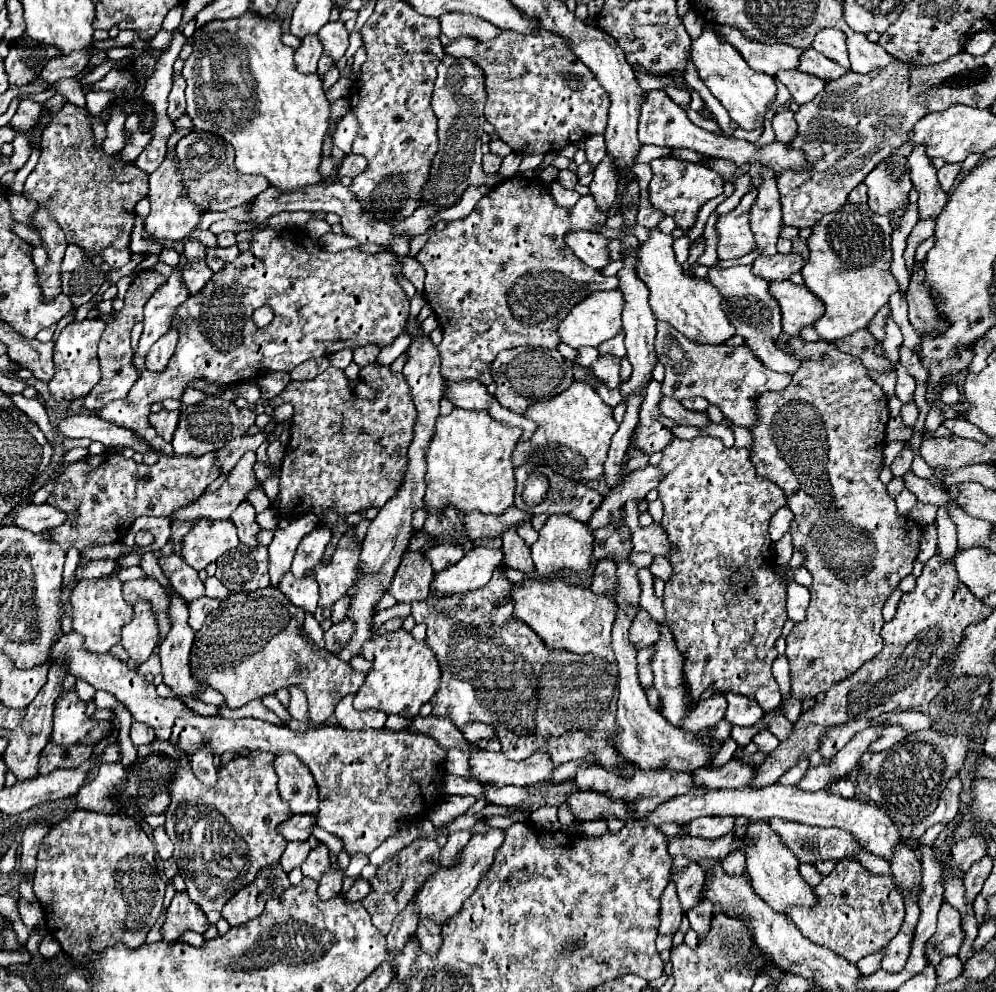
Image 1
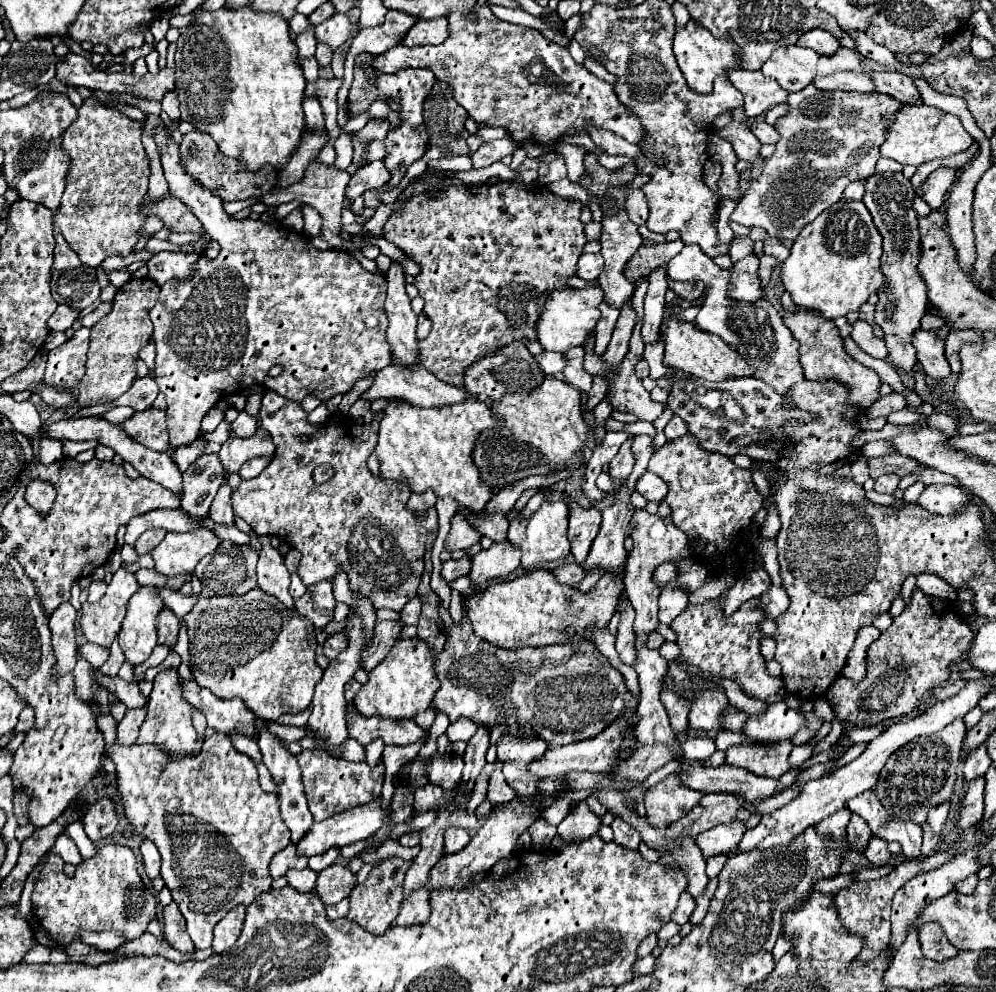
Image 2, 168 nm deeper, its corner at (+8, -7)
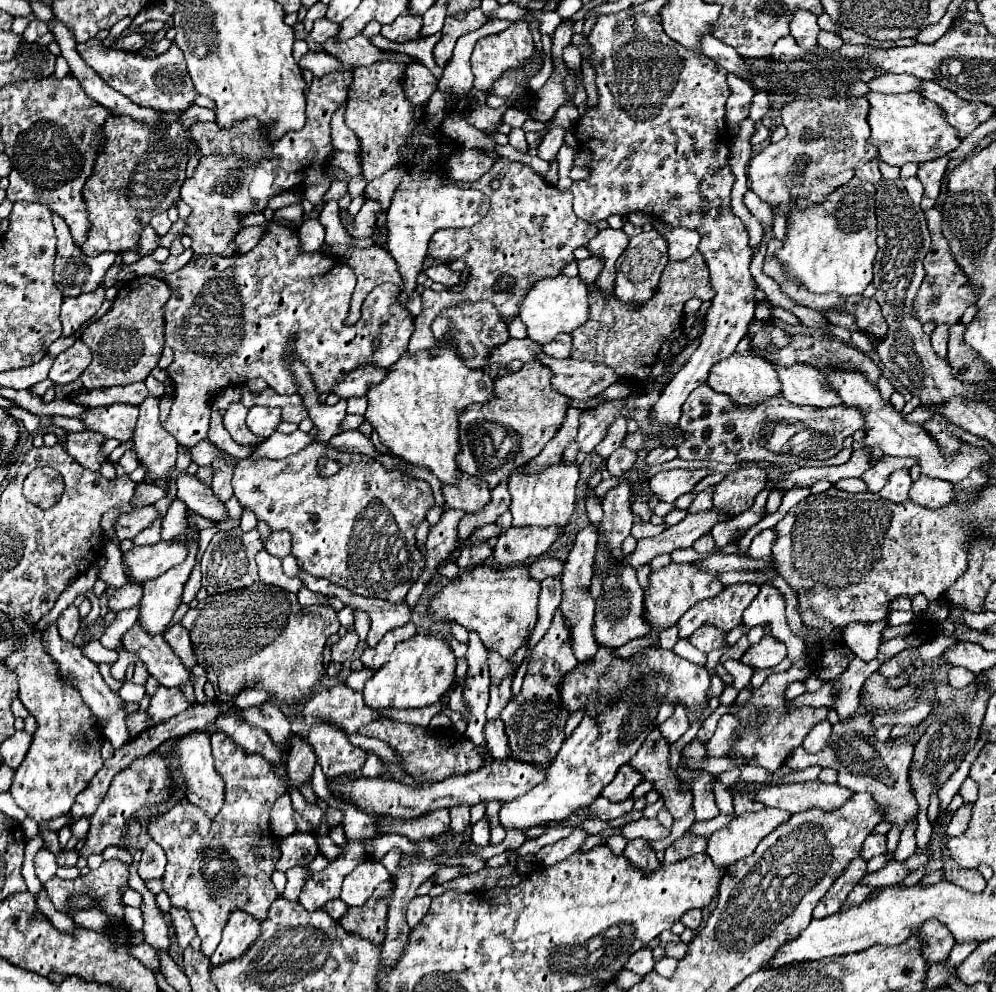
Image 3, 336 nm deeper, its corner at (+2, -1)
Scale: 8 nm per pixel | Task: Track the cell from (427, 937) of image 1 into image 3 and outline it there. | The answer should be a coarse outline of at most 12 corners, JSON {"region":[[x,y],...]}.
{"region":[[429,895],[411,899],[407,923],[415,927],[429,911]]}

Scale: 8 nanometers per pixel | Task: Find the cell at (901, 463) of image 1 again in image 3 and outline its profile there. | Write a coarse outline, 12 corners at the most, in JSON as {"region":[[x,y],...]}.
{"region":[[897,469],[879,491],[883,499],[903,503],[911,487],[909,469]]}

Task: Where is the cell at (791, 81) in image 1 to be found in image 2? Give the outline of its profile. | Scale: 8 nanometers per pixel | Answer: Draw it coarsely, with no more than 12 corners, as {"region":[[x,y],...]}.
{"region":[[729,69],[745,97],[745,115],[757,117],[785,103],[787,91],[761,71]]}

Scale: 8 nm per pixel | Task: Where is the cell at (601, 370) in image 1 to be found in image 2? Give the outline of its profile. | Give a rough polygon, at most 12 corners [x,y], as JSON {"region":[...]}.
{"region":[[583,347],[563,355],[565,383],[587,393],[593,377],[583,369]]}

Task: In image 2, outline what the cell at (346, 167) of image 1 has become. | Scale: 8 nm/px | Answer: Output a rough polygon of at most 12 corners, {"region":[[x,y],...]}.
{"region":[[383,161],[361,167],[347,185],[347,197],[377,191],[389,183]]}

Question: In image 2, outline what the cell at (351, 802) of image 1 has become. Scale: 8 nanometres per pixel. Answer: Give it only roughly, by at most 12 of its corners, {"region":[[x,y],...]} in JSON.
{"region":[[297,755],[309,811],[327,819],[381,795],[385,765]]}

